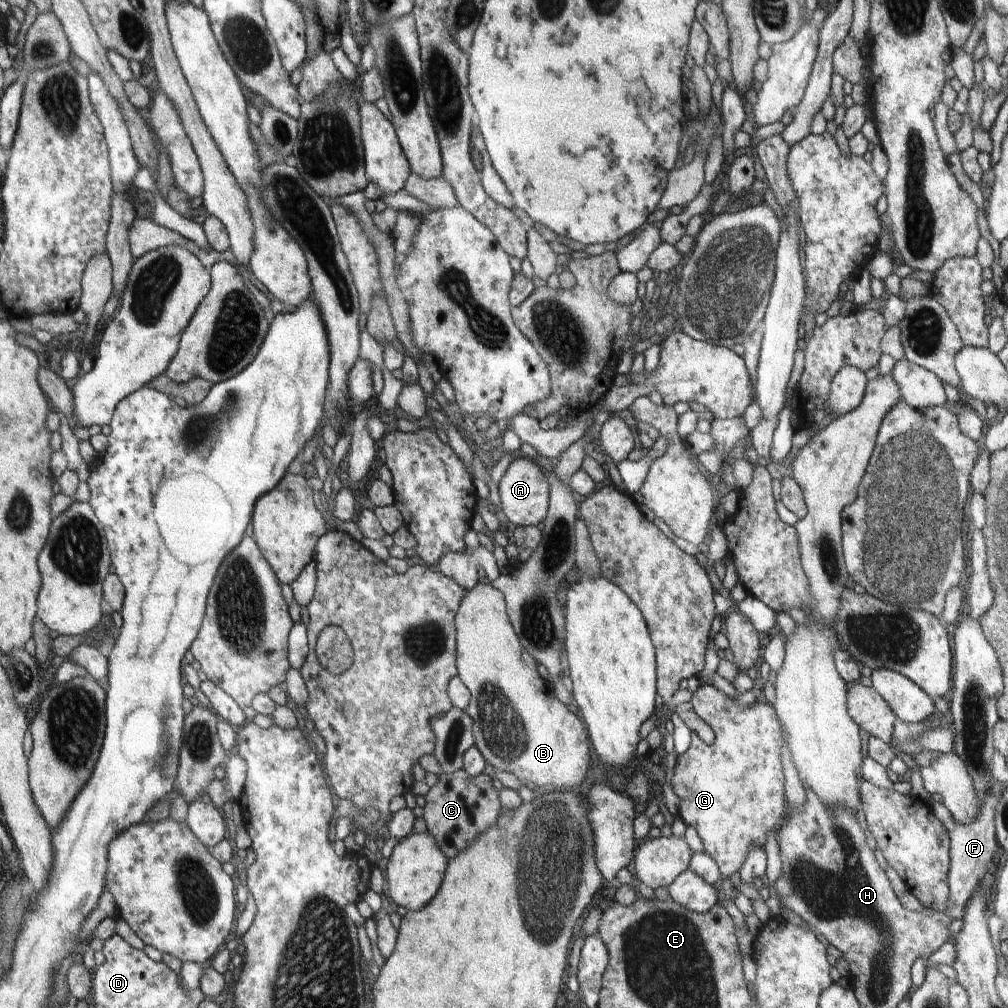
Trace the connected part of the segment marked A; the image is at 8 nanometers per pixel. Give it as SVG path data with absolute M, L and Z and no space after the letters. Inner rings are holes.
M515 455L498 484L502 512L516 526L538 526L546 518L549 508L549 492L547 473L537 460L527 459L525 455Z

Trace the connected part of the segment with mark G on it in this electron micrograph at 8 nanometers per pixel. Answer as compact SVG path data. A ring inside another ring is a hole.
M701 684L700 688L693 692L690 700L696 716L703 720L713 730L714 739L711 742L705 743L696 732L691 732L691 744L686 752L681 755L677 755L676 763L674 766L674 775L671 779L670 786L672 791L680 799L680 812L679 817L686 826L694 826L699 838L704 844L704 852L718 865L720 869L720 876L722 880L728 885L728 879L732 877L742 868L742 864L746 862L746 856L750 852L750 848L754 846L763 846L766 842L766 836L770 830L777 832L781 827L783 820L787 816L787 802L785 800L785 788L784 788L784 772L782 768L782 748L784 748L784 738L781 732L781 726L776 718L776 713L772 704L768 702L759 702L756 700L751 706L742 708L737 698L732 696L726 696L721 690L714 688L712 684Z

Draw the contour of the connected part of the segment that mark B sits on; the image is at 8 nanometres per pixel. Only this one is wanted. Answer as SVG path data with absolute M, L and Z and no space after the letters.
M478 582L474 588L466 591L466 596L462 598L462 602L458 608L458 614L455 618L456 625L456 666L458 671L458 678L466 685L466 688L471 692L470 702L466 708L467 715L470 716L473 722L473 737L475 740L475 747L480 751L488 764L489 770L508 772L508 774L516 776L523 784L532 782L536 786L552 786L556 791L570 790L580 786L580 782L584 783L586 772L588 772L588 763L590 762L590 748L588 747L589 736L586 727L582 725L582 720L572 713L567 706L565 706L556 695L554 695L553 687L536 671L537 662L524 650L518 636L514 632L512 624L507 613L507 606L502 596L502 592L496 590L490 584L482 584Z

